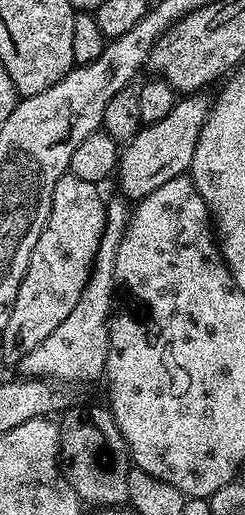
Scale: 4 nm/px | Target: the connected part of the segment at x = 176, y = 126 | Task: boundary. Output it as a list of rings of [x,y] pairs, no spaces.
[[[207,94],[184,95],[176,99],[173,110],[169,110],[168,116],[161,118],[161,122],[144,124],[128,144],[122,145],[117,177],[124,197],[133,202],[144,200],[153,194],[153,190],[165,186],[165,182],[173,182],[173,178],[184,175],[190,169],[193,150],[197,150],[197,138],[201,138],[212,103],[212,97],[207,97]]]

